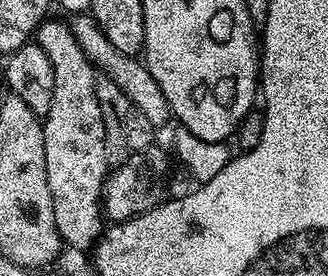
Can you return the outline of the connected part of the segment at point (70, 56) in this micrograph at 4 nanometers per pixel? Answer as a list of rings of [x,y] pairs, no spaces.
[[[45,19],[36,28],[35,44],[50,55],[50,67],[54,67],[54,99],[50,111],[42,119],[44,126],[44,146],[46,147],[46,183],[50,183],[50,199],[54,199],[54,223],[60,232],[61,242],[76,249],[91,250],[100,240],[106,218],[102,212],[104,182],[107,181],[110,166],[106,159],[106,131],[102,123],[102,111],[98,108],[96,79],[98,70],[92,60],[78,47],[69,24]]]

